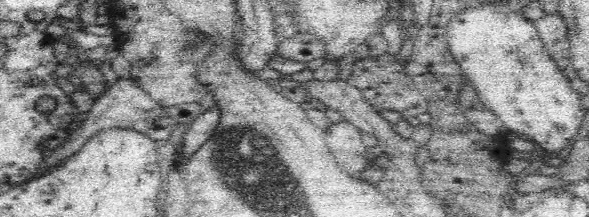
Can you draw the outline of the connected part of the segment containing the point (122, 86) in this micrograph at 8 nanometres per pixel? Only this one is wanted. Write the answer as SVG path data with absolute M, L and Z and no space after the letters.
M120 78L119 81L106 91L101 97L95 100L92 108L87 112L85 120L83 120L75 128L71 136L65 138L65 142L54 148L53 150L43 154L43 166L41 170L37 170L37 174L45 174L49 168L57 166L61 160L69 158L71 154L77 154L77 150L93 136L105 128L132 128L139 133L150 136L155 141L167 140L171 133L179 126L179 123L167 115L164 108L155 99L152 99L141 87L137 87L131 79Z

